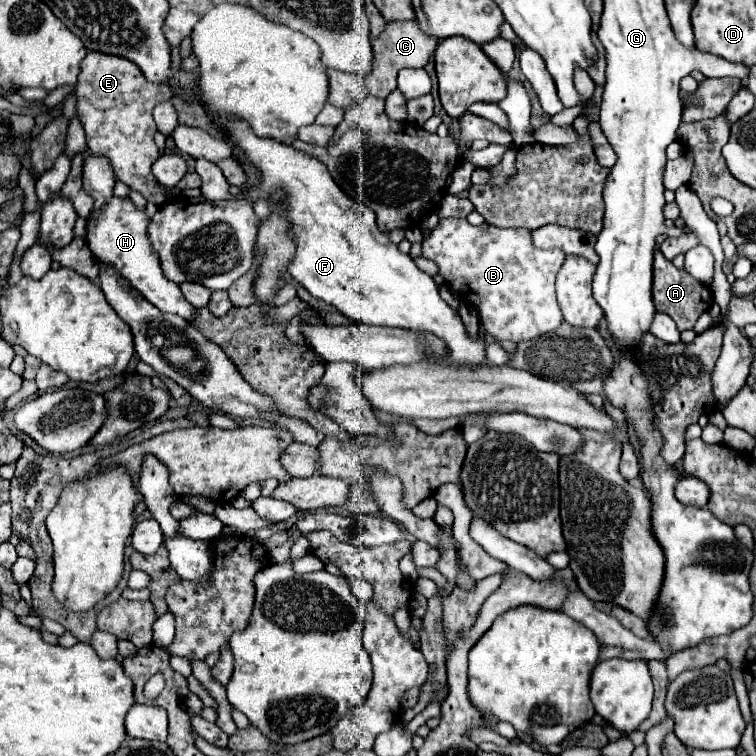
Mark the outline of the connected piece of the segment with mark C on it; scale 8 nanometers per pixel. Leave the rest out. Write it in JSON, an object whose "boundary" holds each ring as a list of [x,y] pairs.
{"boundary":[[[404,20],[404,22],[390,22],[386,30],[372,40],[372,50],[374,50],[374,70],[364,78],[364,84],[368,86],[368,92],[376,98],[386,98],[394,88],[396,88],[396,74],[402,68],[420,68],[426,66],[432,52],[438,46],[438,38],[424,34],[418,28],[416,20]]]}

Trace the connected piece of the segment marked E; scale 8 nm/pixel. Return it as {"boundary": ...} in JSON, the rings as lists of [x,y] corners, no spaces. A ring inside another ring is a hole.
{"boundary":[[[88,52],[82,60],[82,72],[76,84],[78,118],[86,130],[86,142],[94,156],[108,158],[116,180],[124,182],[132,190],[140,192],[148,202],[164,206],[170,202],[170,192],[158,186],[150,168],[158,160],[158,148],[154,144],[156,122],[152,108],[172,98],[172,90],[166,84],[148,84],[144,74],[120,56],[104,56],[100,52]]]}

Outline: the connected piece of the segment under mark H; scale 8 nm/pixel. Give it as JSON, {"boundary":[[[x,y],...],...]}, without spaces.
{"boundary":[[[112,198],[92,220],[90,220],[90,230],[88,230],[88,246],[92,254],[110,266],[114,266],[148,302],[152,302],[156,308],[178,314],[184,320],[194,320],[196,310],[194,306],[182,296],[178,284],[172,284],[164,274],[160,272],[160,264],[156,260],[156,252],[152,252],[148,244],[148,224],[150,220],[146,218],[144,210],[136,210],[130,200],[120,200]]]}

